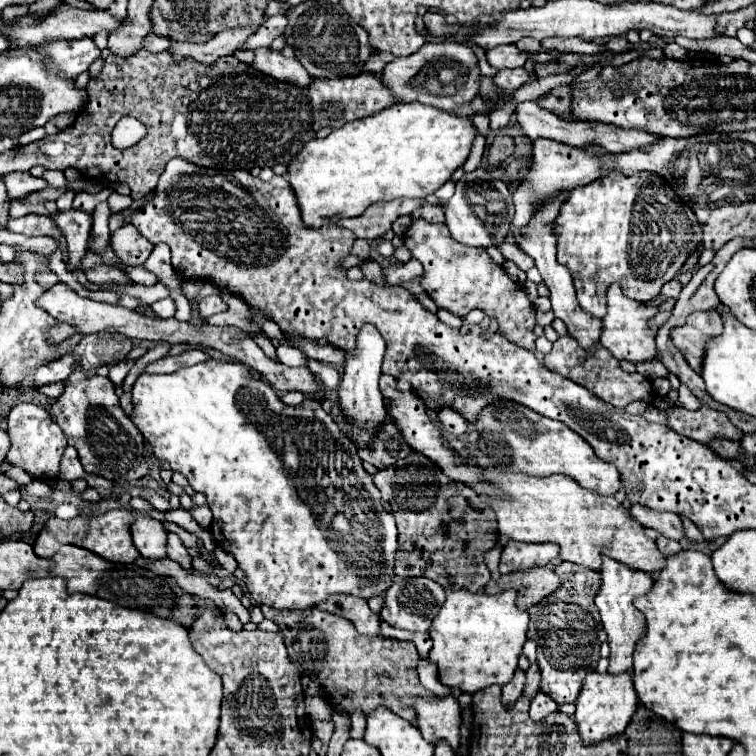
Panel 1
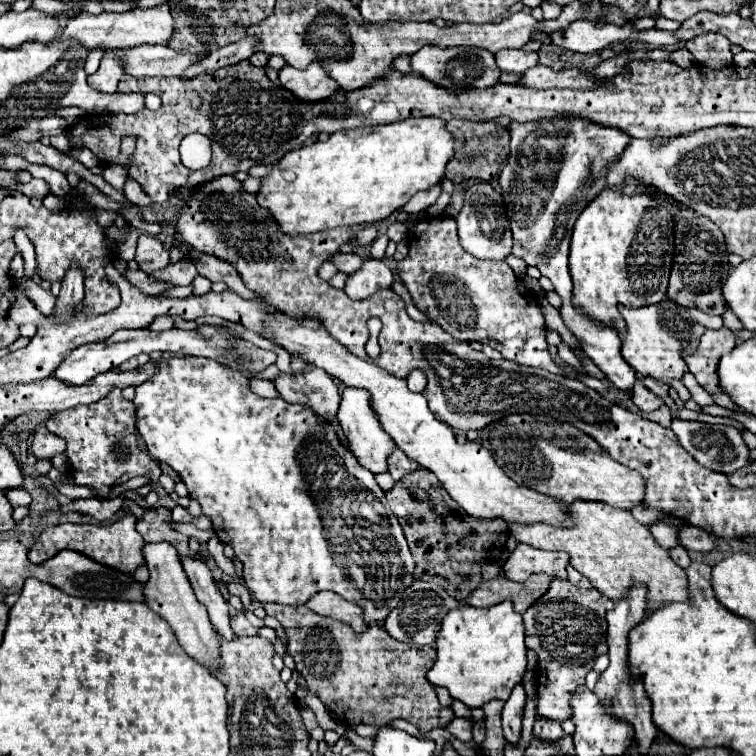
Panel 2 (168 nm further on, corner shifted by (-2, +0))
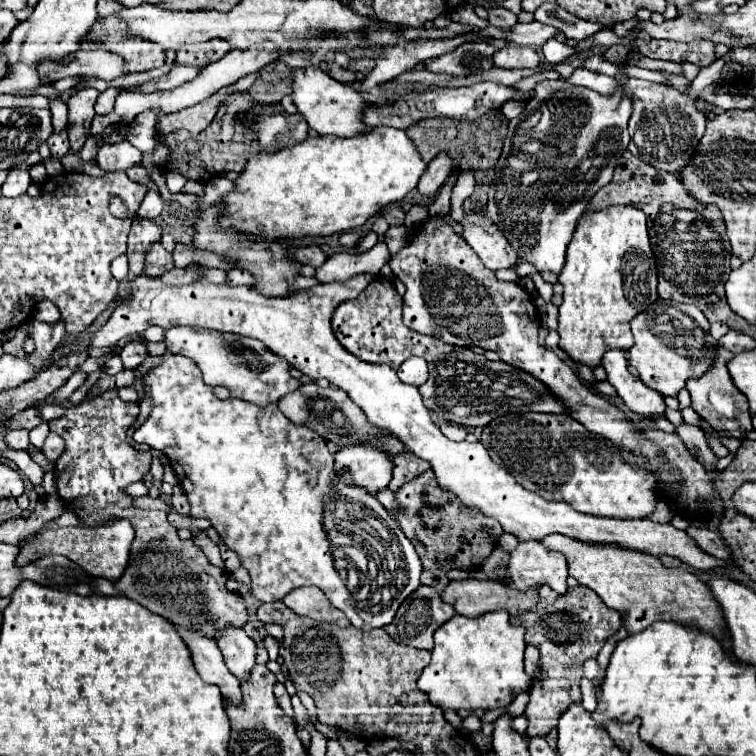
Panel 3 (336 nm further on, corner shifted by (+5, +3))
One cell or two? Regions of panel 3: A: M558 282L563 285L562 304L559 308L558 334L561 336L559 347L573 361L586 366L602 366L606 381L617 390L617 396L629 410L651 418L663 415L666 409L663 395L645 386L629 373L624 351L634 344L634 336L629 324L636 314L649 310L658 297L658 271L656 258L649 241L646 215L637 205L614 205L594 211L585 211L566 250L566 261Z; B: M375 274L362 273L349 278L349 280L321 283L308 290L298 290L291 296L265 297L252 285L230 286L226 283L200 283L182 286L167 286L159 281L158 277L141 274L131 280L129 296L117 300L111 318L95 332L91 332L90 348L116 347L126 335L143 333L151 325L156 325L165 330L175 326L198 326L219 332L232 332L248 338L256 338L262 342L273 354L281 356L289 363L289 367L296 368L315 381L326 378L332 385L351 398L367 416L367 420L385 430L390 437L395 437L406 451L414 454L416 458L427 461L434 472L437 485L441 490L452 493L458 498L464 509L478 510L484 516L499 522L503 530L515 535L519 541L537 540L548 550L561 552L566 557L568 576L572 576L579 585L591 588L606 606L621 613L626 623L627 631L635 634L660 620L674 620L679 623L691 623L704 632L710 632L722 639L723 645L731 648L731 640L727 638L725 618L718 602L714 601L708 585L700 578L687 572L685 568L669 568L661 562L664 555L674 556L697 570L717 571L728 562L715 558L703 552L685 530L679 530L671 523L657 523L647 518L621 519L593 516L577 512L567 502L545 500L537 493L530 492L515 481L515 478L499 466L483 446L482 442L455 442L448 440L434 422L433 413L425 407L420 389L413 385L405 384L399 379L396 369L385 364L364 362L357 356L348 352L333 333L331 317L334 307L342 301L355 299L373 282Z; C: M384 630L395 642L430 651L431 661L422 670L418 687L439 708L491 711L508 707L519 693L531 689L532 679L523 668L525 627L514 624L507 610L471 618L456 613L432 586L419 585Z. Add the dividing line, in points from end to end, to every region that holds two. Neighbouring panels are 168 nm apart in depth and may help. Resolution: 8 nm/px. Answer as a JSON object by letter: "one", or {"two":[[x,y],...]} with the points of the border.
{"A":{"two":[[624,350],[609,348],[601,356],[601,364]]},"B":{"two":[[539,540],[549,533],[560,532],[583,541],[617,543],[659,557]]},"C":{"two":[[455,612],[433,633],[433,645],[430,651]]}}

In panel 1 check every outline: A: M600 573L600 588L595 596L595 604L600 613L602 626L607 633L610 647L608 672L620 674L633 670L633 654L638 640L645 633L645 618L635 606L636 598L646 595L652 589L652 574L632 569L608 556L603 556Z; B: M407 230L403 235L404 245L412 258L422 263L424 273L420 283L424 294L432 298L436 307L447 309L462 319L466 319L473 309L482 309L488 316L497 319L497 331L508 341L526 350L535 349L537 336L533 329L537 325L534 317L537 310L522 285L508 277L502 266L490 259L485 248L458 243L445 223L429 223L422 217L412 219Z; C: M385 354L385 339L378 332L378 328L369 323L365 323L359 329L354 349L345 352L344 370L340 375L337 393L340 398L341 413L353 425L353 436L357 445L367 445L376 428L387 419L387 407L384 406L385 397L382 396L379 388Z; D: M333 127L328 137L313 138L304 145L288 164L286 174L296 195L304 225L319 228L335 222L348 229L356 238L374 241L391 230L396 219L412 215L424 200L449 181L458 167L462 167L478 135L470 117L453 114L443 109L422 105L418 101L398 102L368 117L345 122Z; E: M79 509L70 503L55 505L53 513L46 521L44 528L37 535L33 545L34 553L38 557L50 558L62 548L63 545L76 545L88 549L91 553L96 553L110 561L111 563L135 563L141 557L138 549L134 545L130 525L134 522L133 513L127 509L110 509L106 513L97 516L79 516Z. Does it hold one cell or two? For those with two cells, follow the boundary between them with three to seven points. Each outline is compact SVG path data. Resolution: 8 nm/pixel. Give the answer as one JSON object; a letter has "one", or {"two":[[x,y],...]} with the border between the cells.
{"A":"one","B":"one","C":"one","D":{"two":[[423,201],[420,198],[396,198],[374,202],[357,216],[342,217],[335,222]]},"E":{"two":[[51,514],[65,520],[78,516]]}}

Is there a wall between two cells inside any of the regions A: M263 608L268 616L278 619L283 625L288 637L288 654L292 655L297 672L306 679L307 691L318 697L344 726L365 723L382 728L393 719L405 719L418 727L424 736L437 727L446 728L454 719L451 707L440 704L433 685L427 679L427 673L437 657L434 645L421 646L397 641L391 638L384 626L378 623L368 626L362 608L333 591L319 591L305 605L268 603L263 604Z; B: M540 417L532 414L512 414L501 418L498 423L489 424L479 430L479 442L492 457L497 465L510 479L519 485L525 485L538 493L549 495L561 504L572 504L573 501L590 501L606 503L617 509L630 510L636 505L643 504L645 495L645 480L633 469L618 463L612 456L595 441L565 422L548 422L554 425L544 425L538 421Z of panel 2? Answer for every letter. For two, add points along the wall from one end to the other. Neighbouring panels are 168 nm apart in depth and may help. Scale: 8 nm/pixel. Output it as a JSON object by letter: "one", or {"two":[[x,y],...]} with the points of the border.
{"A":{"two":[[304,606],[307,606],[313,612],[344,622],[355,632],[363,632],[369,626]]},"B":"one"}

